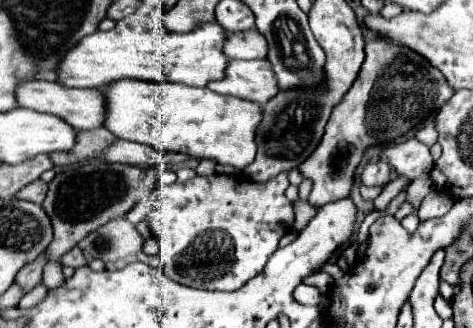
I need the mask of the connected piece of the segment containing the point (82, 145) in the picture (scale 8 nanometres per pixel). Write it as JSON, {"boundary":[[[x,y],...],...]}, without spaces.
{"boundary":[[[103,126],[93,130],[81,130],[77,132],[77,142],[69,152],[53,152],[49,154],[49,158],[53,160],[53,164],[75,164],[99,156],[99,152],[103,152],[103,148],[115,140],[117,138]]]}

